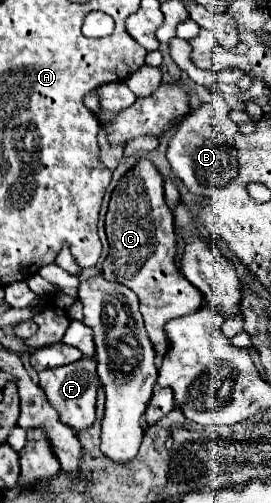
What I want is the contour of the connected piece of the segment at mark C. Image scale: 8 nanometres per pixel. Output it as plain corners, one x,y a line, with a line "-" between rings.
139,160
139,164
127,172
113,190
105,232
109,240
109,254
101,264
101,274
105,280
119,282
137,294
153,350
157,356
165,356
169,340
163,326
173,318
195,314
205,304
205,298
175,264
177,234
173,226
173,212
163,200
163,178
149,160

